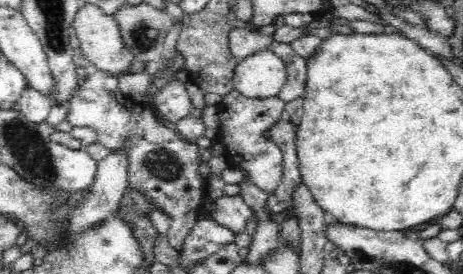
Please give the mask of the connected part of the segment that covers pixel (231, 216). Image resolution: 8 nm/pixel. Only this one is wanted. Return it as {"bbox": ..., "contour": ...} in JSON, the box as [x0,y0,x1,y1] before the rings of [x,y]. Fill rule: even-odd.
{"bbox":[212,194,255,236],"contour":[[[240,194],[222,195],[215,200],[215,211],[212,217],[220,225],[231,229],[238,236],[245,230],[247,221],[254,217],[255,210],[249,208]]]}

